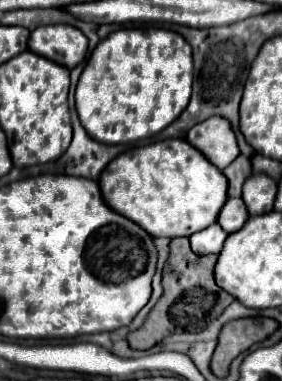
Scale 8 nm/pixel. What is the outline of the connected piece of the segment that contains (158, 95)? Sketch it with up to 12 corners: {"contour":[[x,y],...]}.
{"contour":[[121,29],[87,59],[77,113],[131,143],[187,107],[191,45]]}

